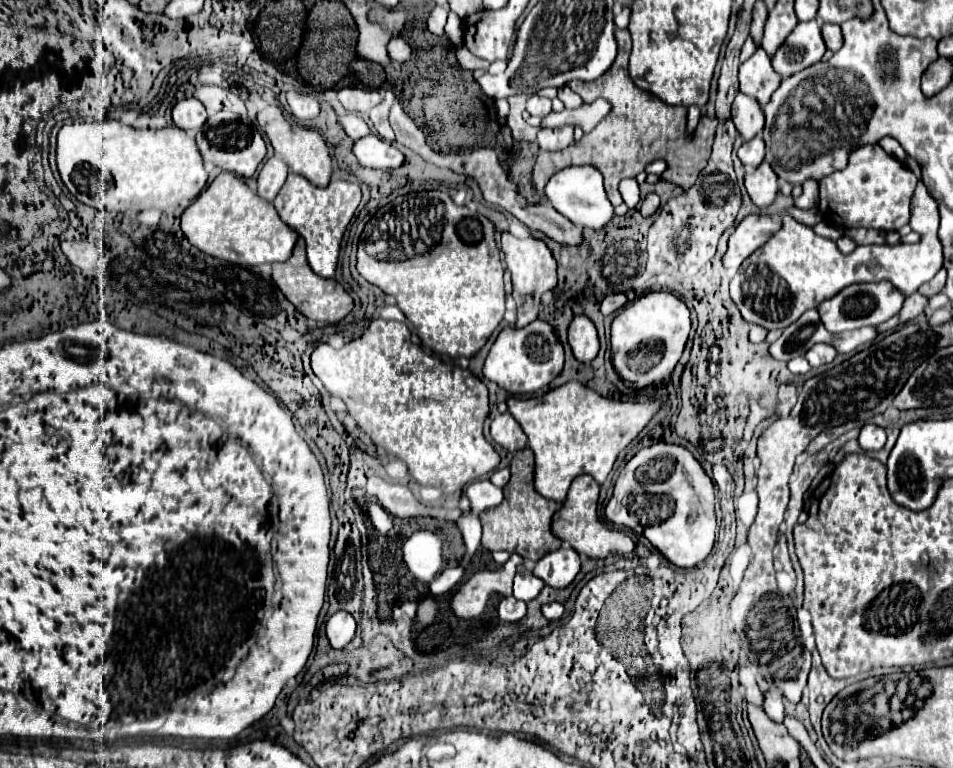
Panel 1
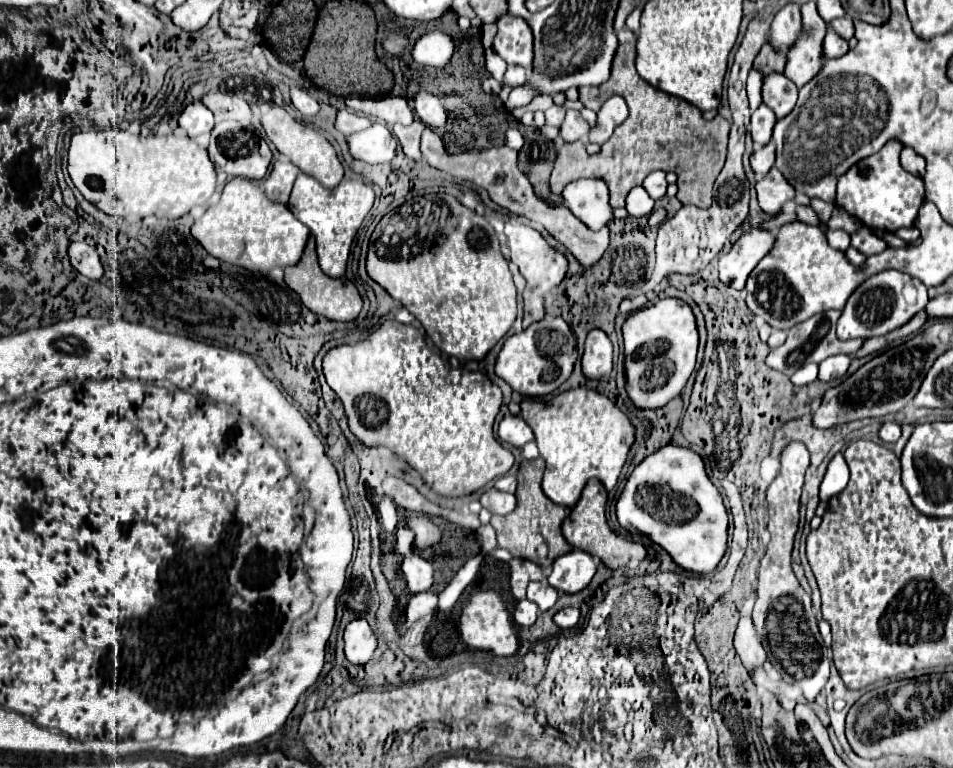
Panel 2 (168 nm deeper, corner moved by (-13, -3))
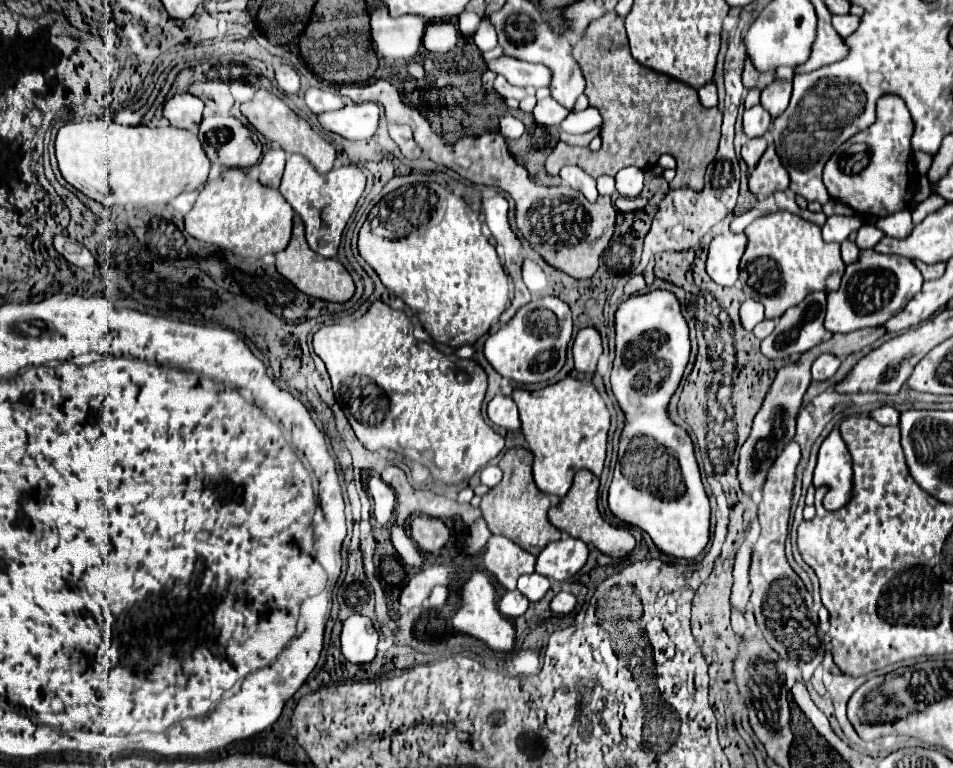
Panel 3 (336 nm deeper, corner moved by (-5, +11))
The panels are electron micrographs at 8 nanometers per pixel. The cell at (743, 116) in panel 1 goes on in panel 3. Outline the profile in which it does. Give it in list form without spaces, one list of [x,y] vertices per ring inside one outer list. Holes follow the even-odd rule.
[[[761,106],[745,110],[743,114],[743,132],[747,134],[747,138],[761,138],[769,130],[769,124],[771,124],[771,116]]]

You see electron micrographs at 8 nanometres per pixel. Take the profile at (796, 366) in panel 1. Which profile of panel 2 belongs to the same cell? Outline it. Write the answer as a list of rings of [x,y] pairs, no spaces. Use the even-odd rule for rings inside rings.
[[[807,364],[803,368],[799,368],[793,376],[791,376],[791,382],[795,386],[805,386],[805,384],[811,384],[817,380],[817,364]]]

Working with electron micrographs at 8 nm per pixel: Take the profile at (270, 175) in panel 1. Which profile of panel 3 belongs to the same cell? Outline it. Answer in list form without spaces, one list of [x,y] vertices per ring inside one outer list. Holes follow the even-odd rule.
[[[271,148],[259,162],[259,182],[271,188],[279,188],[287,154],[281,148]]]

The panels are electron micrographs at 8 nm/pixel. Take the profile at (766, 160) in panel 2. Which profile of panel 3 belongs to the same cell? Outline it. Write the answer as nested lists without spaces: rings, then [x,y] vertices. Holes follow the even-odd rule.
[[[753,138],[753,140],[749,140],[749,142],[743,144],[743,148],[741,148],[741,158],[745,160],[745,164],[747,164],[749,168],[755,168],[757,162],[759,162],[759,158],[763,156],[765,148],[767,148],[767,140],[765,140],[765,138]]]

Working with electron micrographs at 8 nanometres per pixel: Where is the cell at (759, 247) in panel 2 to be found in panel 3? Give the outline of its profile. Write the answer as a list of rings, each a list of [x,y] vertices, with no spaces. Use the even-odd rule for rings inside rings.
[[[723,234],[711,242],[707,274],[721,286],[733,286],[739,276],[739,260],[745,248],[745,234]]]

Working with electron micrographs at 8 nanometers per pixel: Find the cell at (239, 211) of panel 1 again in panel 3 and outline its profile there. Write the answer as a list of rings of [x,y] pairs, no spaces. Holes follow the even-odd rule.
[[[237,168],[225,170],[217,180],[207,182],[205,188],[197,196],[195,206],[185,216],[185,230],[193,238],[197,238],[205,244],[217,246],[221,250],[233,252],[233,254],[243,256],[243,258],[261,258],[269,252],[275,254],[275,252],[285,250],[289,240],[291,240],[291,224],[293,224],[293,208],[281,196],[279,188],[267,188],[267,186],[259,184],[257,180],[249,178],[243,170],[237,170]]]

